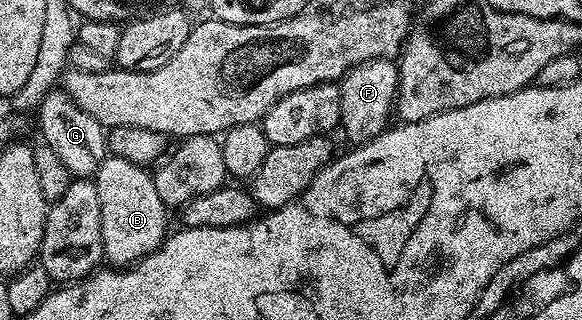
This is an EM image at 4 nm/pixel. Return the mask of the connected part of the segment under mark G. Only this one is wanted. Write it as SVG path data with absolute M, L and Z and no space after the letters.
M54 89L46 96L35 111L37 123L41 126L44 146L55 149L59 161L67 165L70 176L87 179L96 176L99 165L103 165L107 154L107 131L91 113L83 113L79 105L63 89Z

